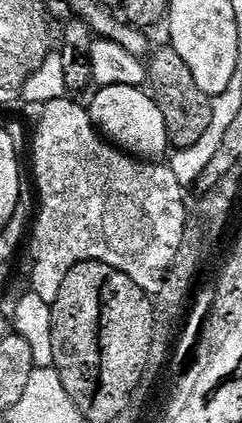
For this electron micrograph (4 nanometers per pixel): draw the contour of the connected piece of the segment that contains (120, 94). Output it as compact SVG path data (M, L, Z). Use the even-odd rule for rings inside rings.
M103 86L96 92L98 94L87 102L89 118L112 145L141 160L161 160L170 153L167 124L159 104L148 89L140 86Z

